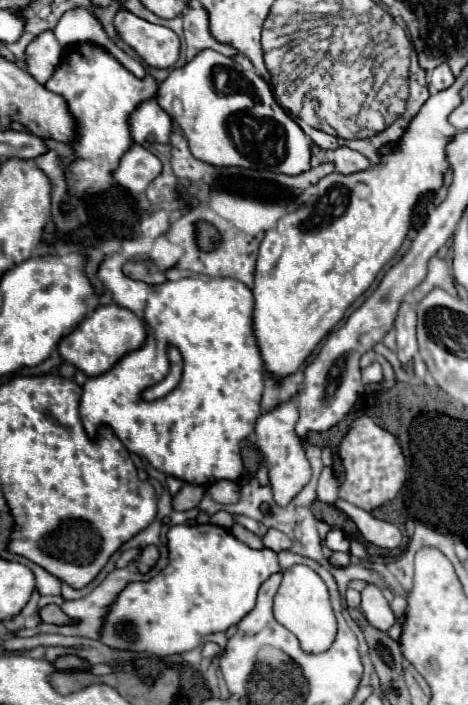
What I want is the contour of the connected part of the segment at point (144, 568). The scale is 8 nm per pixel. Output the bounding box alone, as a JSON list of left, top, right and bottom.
[138,545,160,573]

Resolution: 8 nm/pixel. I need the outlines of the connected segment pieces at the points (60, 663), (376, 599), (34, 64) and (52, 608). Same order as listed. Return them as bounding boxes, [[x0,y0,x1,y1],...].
[[52,655,92,671],[362,583,396,631],[26,31,62,83],[40,605,76,625]]

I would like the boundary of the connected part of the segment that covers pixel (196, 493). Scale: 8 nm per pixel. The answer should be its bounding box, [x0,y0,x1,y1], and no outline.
[172,483,206,511]

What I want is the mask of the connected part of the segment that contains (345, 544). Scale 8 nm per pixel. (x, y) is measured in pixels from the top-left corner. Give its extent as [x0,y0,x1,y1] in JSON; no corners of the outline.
[324,527,350,551]

